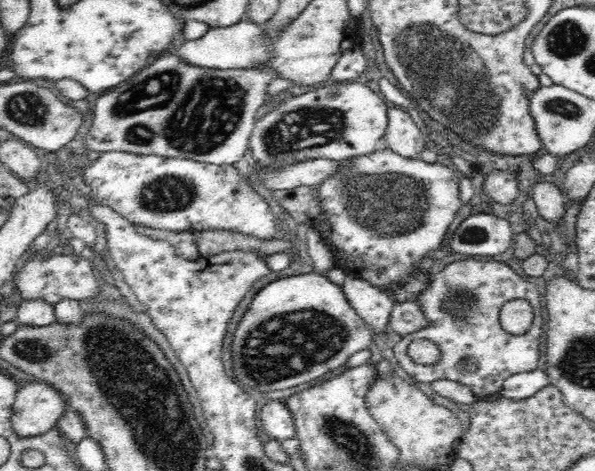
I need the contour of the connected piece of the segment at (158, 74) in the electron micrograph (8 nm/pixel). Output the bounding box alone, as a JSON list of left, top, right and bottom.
[83,53,278,165]

